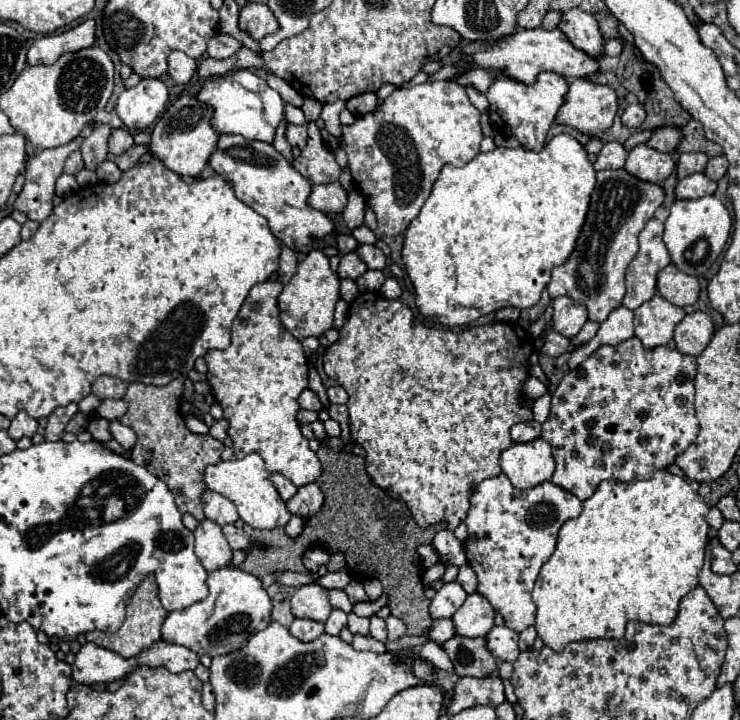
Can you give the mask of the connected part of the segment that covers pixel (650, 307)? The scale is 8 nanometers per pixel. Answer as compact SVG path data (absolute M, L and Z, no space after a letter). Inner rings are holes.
M655 294L635 310L635 336L645 348L657 348L673 338L673 328L685 318L685 310Z

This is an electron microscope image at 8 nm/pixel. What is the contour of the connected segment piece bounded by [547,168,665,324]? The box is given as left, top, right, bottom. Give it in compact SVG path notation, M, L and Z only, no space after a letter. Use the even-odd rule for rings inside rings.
M623 168L597 172L597 186L591 194L589 212L587 212L583 230L577 238L577 246L575 246L573 254L569 256L569 260L565 264L553 268L551 282L547 284L549 296L557 298L557 296L567 296L569 294L569 298L573 298L575 302L579 302L587 308L589 320L601 324L609 316L609 312L619 308L621 302L623 302L623 296L625 296L625 270L637 254L637 236L643 230L643 226L653 218L653 212L661 206L663 198L665 198L665 194L663 194L661 186L639 180Z

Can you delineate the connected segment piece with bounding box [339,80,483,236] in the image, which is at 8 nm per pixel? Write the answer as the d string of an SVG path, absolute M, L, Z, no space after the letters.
M443 80L425 82L413 88L399 88L373 112L357 116L351 126L341 126L343 140L339 148L347 152L349 170L365 198L365 208L375 212L379 230L385 236L397 236L407 230L409 222L417 218L423 202L429 198L431 188L445 164L465 166L479 154L479 144L483 140L479 118L481 112L469 102L465 88L455 80Z

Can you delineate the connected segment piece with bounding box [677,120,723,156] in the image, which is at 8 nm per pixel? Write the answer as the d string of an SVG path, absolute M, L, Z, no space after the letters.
M689 120L689 124L685 124L681 128L681 140L677 144L677 152L703 152L707 156L721 156L723 148L711 140L705 138L701 122L697 120Z

